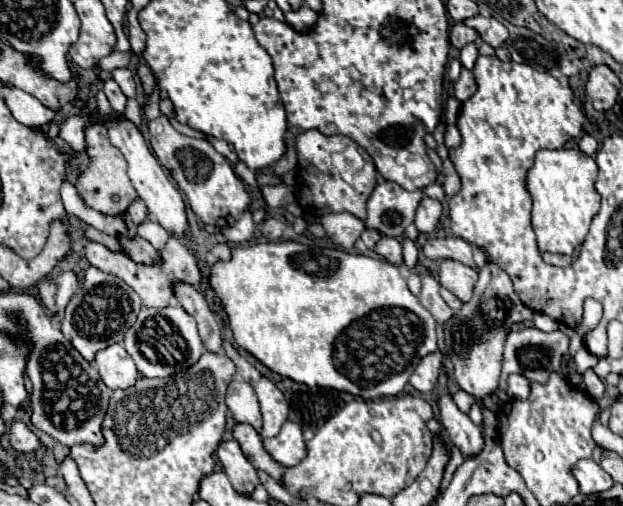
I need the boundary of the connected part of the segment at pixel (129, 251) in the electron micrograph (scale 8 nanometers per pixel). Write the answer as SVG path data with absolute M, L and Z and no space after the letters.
M135 236L135 238L121 238L121 248L127 256L131 256L135 262L143 262L143 264L153 264L159 260L159 252L143 238Z

